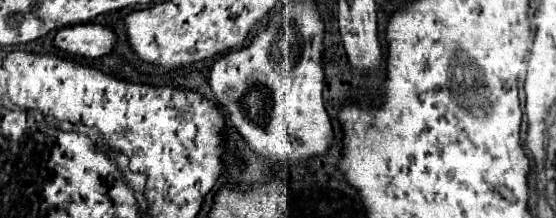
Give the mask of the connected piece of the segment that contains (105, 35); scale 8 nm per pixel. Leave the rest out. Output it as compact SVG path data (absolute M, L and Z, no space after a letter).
M80 23L72 27L64 27L56 33L54 45L68 55L96 59L110 53L116 45L116 33L110 27Z

